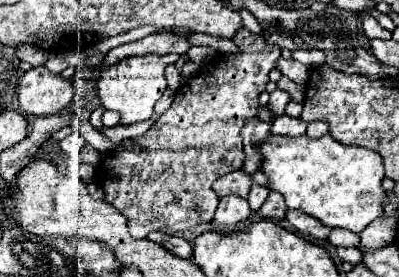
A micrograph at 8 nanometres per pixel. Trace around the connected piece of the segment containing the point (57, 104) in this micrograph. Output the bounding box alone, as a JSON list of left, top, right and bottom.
[19,67,75,117]

